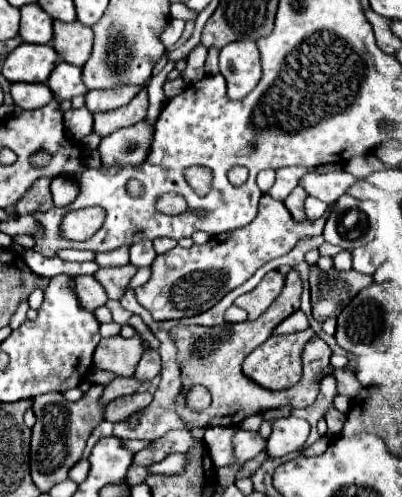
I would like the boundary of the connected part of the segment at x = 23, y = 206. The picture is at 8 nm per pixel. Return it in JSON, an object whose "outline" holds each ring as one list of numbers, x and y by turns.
{"outline":[[39,178,37,182,33,182,29,186,29,190,23,194,23,198,17,202,17,214,19,216,25,216,25,214,31,214,31,212,45,212,53,206,53,200,51,200,51,192,49,192,49,184,51,184,53,178]]}

